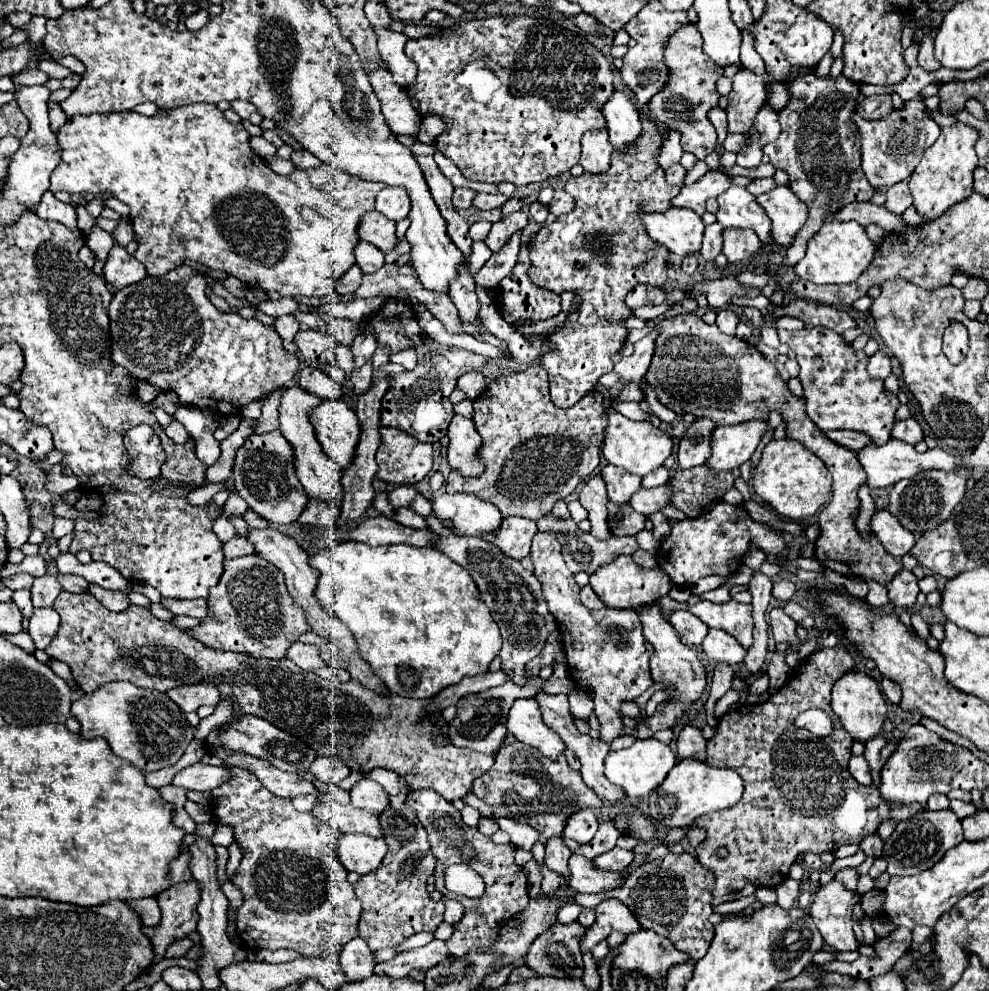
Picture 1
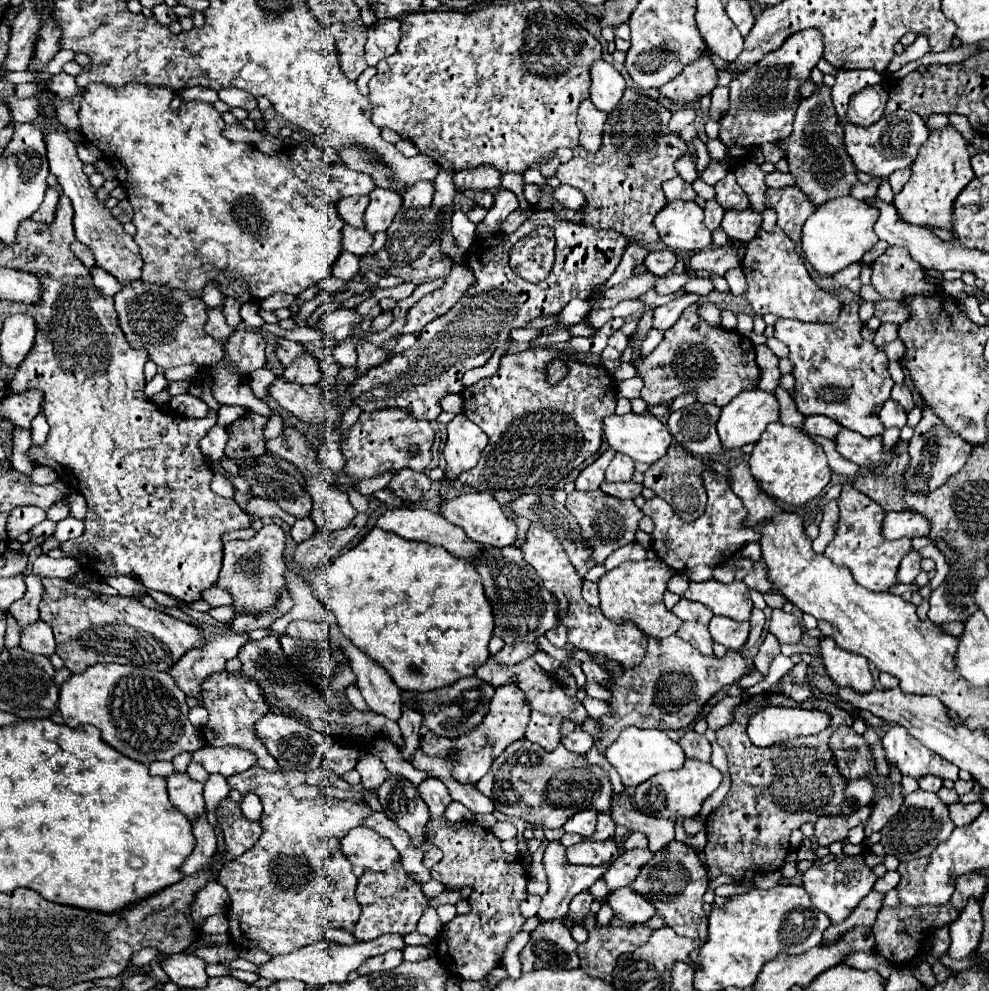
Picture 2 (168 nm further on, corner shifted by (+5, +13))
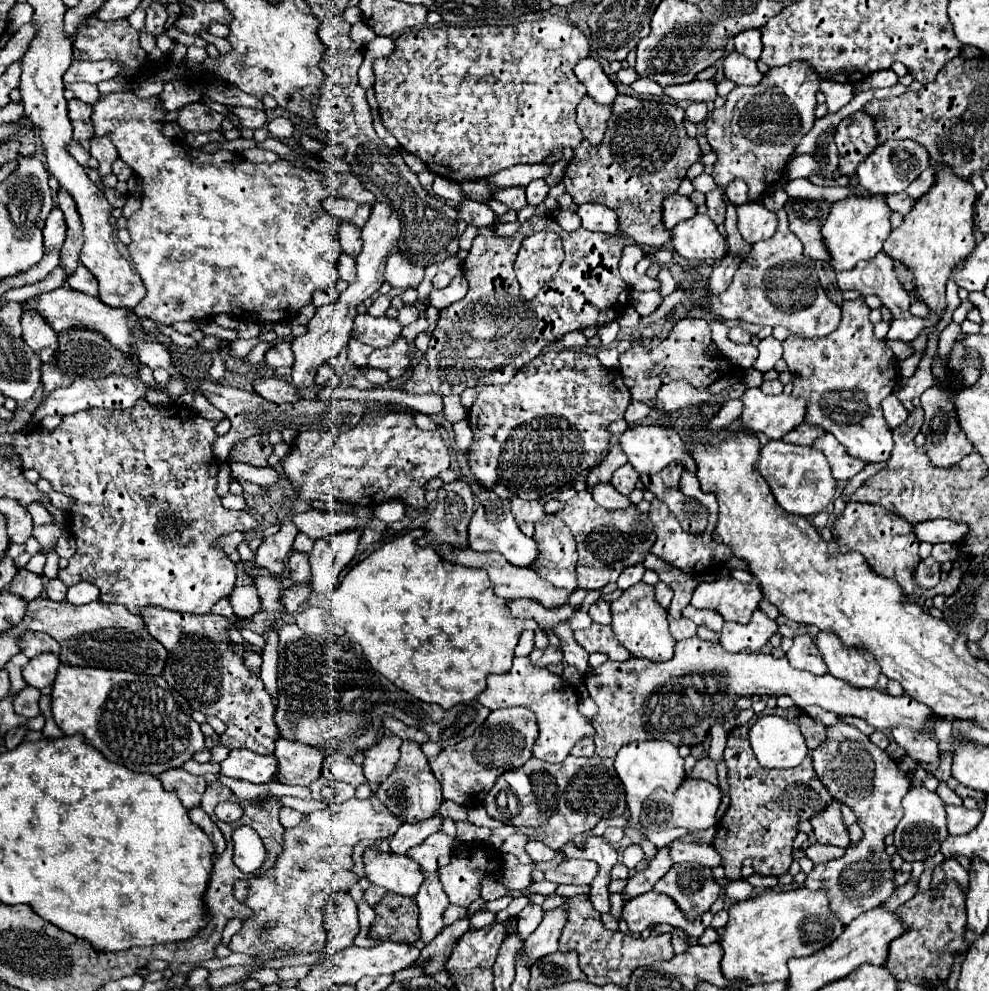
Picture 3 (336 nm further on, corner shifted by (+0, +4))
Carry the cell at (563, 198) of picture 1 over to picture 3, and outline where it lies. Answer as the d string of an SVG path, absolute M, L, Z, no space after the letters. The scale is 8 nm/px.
M583 203L577 207L577 215L583 221L583 229L587 231L603 231L611 235L619 235L619 223L615 221L615 213L599 203Z

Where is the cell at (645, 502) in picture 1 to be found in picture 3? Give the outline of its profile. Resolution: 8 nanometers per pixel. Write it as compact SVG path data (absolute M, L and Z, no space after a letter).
M611 483L605 485L597 485L595 489L591 489L591 495L595 497L595 501L605 507L605 509L627 509L631 505L629 497L621 495L617 489L613 489Z

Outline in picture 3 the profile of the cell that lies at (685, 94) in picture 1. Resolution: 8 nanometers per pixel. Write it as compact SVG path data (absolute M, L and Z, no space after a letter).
M701 173L697 179L693 179L693 185L701 193L711 193L713 189L717 189L717 185L715 185L715 181L713 181L713 177L709 173Z

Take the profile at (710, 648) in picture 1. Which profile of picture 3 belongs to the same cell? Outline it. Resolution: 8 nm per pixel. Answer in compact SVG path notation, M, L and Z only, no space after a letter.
M757 609L747 625L725 623L721 631L721 645L731 653L739 653L745 649L759 651L775 633L777 633L777 623Z

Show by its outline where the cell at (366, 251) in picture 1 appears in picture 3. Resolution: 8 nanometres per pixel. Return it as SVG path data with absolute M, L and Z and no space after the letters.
M341 223L339 225L339 239L341 239L341 249L347 255L357 257L361 253L361 229L355 229L355 225Z

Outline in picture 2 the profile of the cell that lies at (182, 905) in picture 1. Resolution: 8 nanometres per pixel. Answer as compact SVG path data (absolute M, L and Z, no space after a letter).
M206 814L198 816L198 820L192 822L192 828L194 828L194 836L196 836L196 848L192 850L192 854L188 856L188 860L182 866L184 876L192 876L194 872L202 870L210 862L212 854L216 852L216 832L210 826Z

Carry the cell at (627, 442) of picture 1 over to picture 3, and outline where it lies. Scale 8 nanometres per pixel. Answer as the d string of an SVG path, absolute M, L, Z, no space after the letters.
M633 425L619 437L619 445L625 451L629 463L635 467L637 473L659 473L661 469L665 469L673 461L681 463L692 473L697 471L695 461L687 454L685 443L681 441L679 433L671 427L665 427L665 425Z

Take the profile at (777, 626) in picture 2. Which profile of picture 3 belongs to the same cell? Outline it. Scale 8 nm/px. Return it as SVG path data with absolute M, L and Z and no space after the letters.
M795 635L793 637L793 647L787 651L787 659L793 667L805 669L817 675L827 673L827 667L823 659L819 657L819 651L809 635Z

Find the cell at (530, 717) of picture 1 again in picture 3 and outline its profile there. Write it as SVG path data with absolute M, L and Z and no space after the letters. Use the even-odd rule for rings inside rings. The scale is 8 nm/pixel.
M515 657L507 673L501 675L491 673L491 677L487 677L486 680L485 691L477 699L481 705L489 707L491 711L499 707L515 707L515 705L523 705L535 711L539 723L539 739L533 745L533 757L549 763L561 763L569 755L575 741L581 741L583 737L595 737L595 729L591 721L583 717L577 709L579 697L575 689L567 685L561 677L553 675L547 667L531 665L529 657ZM543 681L549 681L545 683L545 689L543 689Z

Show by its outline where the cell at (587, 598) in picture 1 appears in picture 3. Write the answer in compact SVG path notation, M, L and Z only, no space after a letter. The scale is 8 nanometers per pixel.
M597 599L591 609L589 609L589 615L595 623L603 623L603 625L609 625L611 623L611 609L609 609L609 603L603 601L603 599Z

